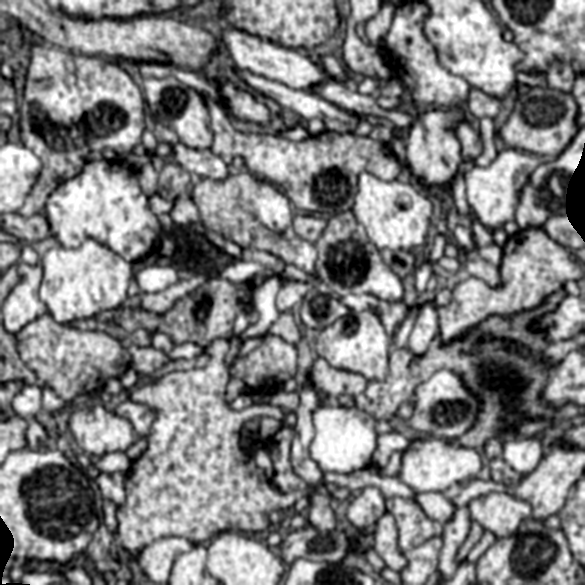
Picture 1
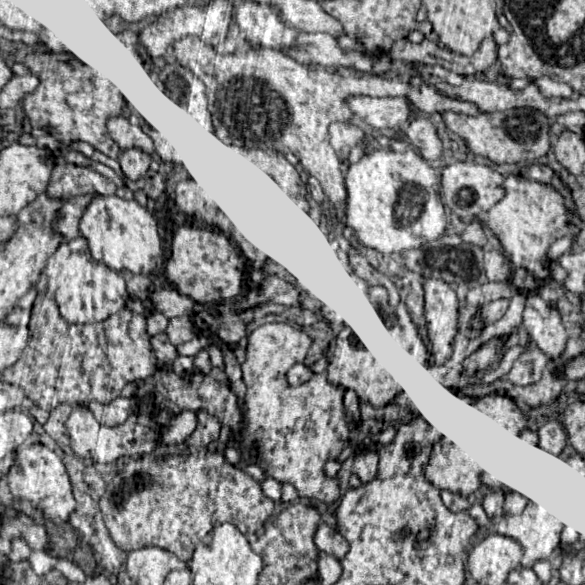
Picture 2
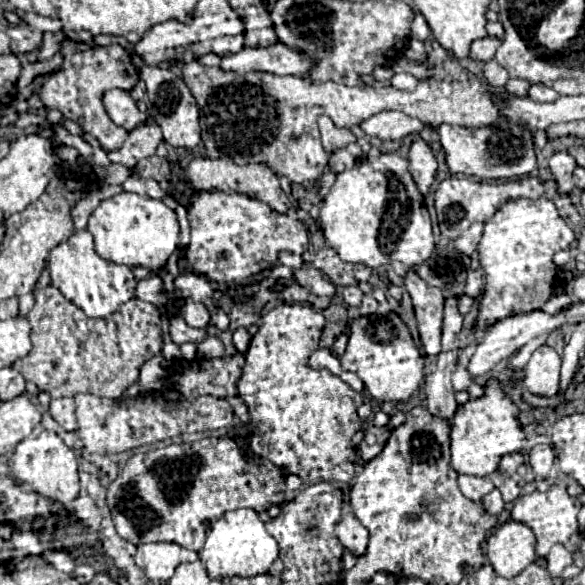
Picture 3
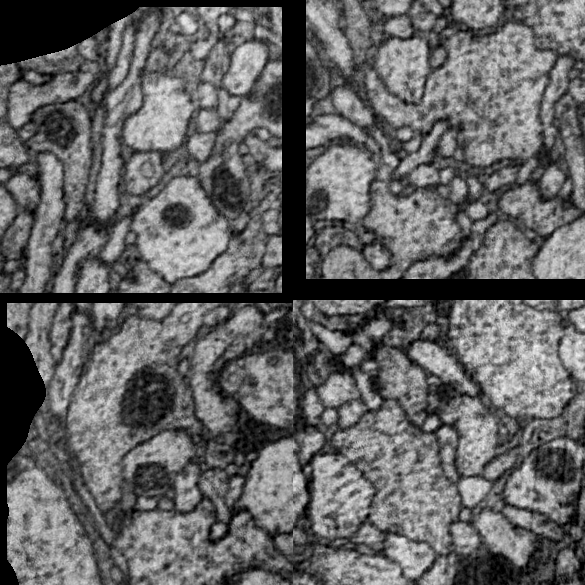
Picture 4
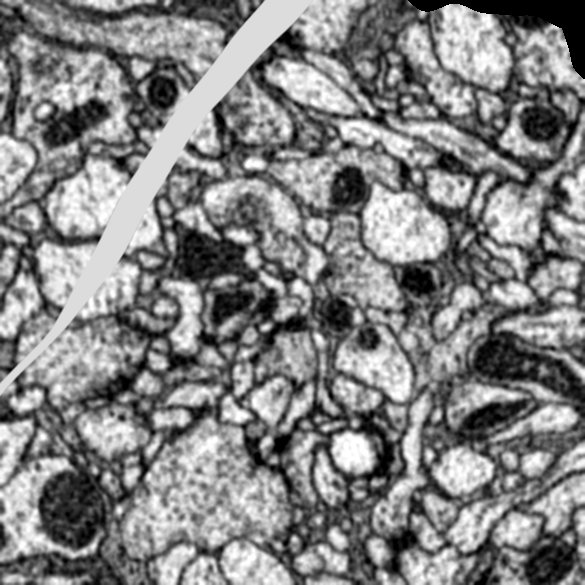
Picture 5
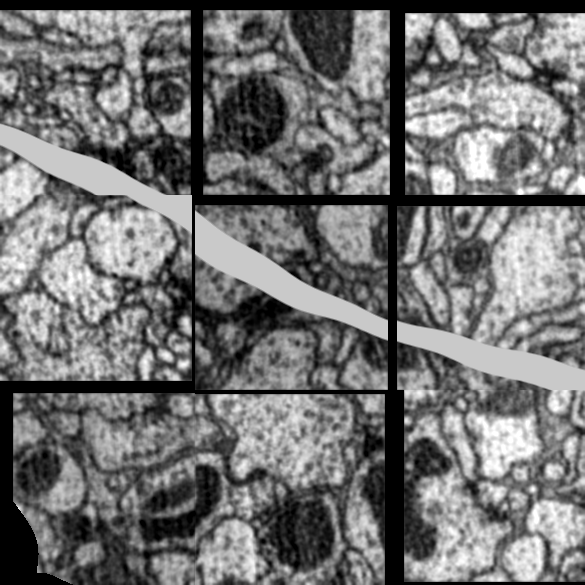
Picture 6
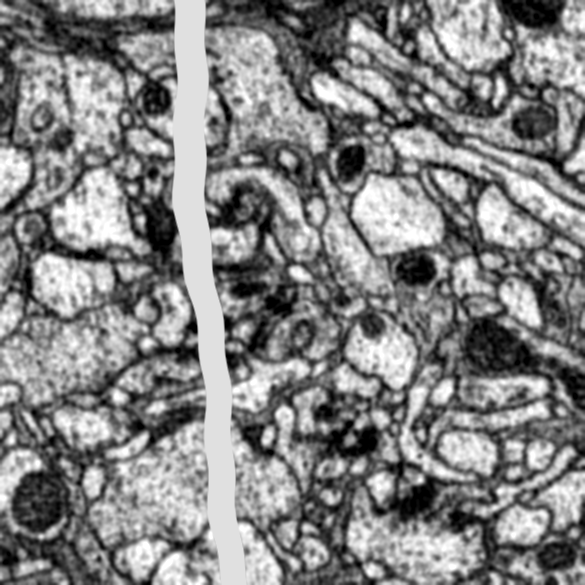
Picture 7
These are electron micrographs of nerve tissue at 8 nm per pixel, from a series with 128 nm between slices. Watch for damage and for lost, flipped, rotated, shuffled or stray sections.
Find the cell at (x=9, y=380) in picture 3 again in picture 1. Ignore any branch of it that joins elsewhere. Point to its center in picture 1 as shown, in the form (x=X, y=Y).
(x=28, y=403)

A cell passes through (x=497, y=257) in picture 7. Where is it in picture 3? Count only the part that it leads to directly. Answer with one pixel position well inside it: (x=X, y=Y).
(x=474, y=286)

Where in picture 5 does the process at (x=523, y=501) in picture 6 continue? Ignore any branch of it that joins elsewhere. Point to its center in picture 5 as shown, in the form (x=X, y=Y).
(x=512, y=480)

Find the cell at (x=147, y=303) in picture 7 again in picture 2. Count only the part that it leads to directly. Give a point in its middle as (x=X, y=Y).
(x=166, y=352)

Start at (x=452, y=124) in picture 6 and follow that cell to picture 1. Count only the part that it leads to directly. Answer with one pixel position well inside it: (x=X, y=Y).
(x=261, y=57)

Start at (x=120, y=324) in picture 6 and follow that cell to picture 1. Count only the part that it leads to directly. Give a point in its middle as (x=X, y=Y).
(x=72, y=362)

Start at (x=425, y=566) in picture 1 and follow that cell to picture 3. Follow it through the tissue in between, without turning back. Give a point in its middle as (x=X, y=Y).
(x=420, y=526)

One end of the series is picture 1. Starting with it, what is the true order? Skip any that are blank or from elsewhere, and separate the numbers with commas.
1, 5, 7, 4, 2, 3, 6

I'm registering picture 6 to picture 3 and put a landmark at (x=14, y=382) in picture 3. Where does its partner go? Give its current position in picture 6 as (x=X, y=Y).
(x=22, y=397)

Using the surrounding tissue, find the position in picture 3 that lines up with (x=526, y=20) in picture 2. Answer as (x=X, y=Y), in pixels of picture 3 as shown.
(x=521, y=26)

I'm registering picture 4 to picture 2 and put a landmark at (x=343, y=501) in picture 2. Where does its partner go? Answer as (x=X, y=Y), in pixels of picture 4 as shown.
(x=473, y=162)

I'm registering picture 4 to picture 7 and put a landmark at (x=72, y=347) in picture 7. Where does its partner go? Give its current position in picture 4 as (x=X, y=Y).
(x=402, y=479)

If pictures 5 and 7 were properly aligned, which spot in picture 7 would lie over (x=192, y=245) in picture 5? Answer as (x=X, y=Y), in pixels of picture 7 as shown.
(x=168, y=239)

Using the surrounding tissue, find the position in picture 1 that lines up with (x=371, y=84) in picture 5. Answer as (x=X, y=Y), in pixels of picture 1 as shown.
(x=357, y=72)

